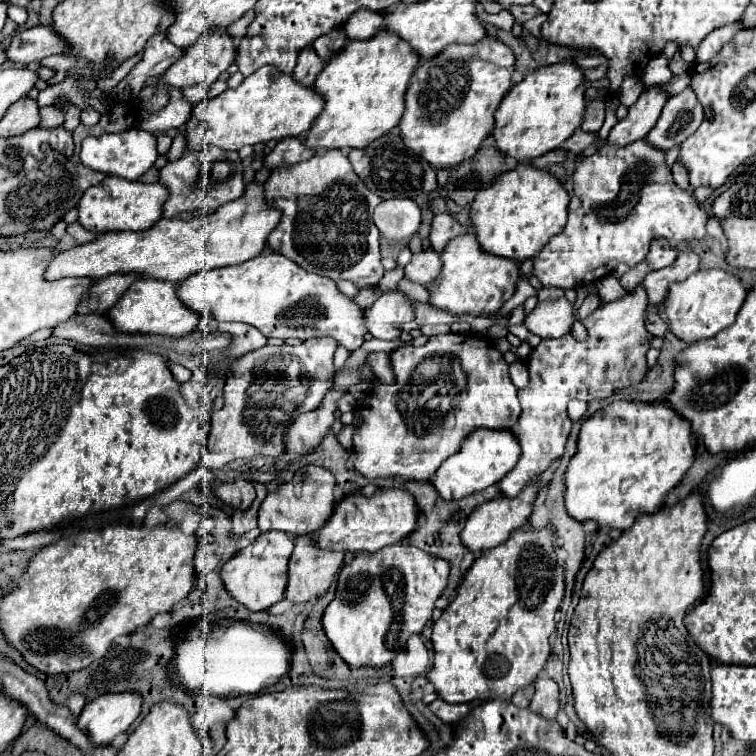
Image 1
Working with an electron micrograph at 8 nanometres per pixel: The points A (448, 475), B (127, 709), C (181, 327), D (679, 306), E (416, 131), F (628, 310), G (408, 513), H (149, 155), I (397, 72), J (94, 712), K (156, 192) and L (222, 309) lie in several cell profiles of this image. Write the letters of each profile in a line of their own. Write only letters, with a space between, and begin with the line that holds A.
A
B J
C
D
E
F
G
H
I
K
L

